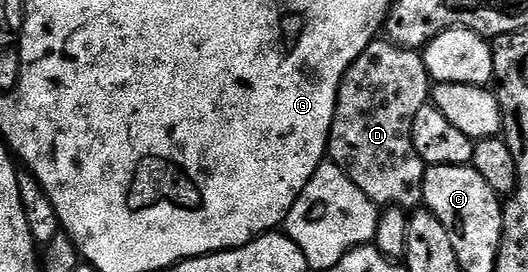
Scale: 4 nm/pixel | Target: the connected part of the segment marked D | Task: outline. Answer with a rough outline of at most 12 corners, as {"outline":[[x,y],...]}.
{"outline":[[377,38],[340,83],[327,159],[377,206],[424,203],[423,55]]}

